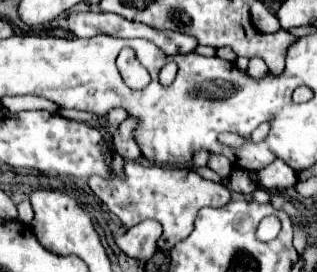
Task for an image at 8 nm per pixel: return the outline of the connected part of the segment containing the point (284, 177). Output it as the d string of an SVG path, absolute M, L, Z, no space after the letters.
M274 159L268 167L260 169L260 171L254 171L250 175L256 175L258 177L258 187L262 189L286 189L286 187L292 187L296 185L296 171L292 171L292 167L288 167L282 159Z

